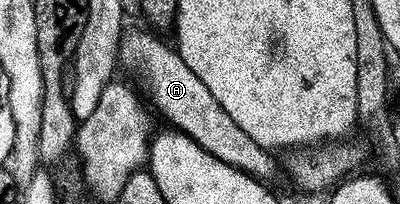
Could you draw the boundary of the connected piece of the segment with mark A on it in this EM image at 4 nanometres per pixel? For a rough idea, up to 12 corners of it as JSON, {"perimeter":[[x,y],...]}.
{"perimeter":[[125,31],[118,62],[214,158],[267,181],[275,155],[218,106],[179,51]]}

